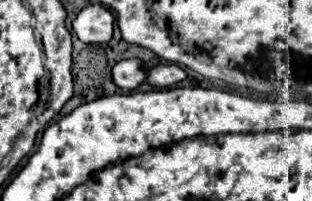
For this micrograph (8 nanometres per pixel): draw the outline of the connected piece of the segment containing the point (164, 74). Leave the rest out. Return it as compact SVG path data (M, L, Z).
M158 65L158 67L152 67L148 71L146 81L154 87L170 87L182 79L186 79L186 73L178 65Z

